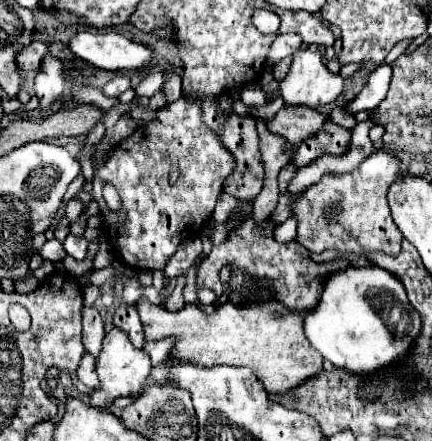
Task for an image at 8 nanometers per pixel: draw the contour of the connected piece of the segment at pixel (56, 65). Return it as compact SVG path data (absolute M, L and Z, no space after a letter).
M48 56L44 60L42 68L36 74L34 90L40 100L38 110L42 114L52 112L52 106L56 104L58 98L62 98L62 92L64 92L64 74L62 74L60 60L56 60L54 56Z

